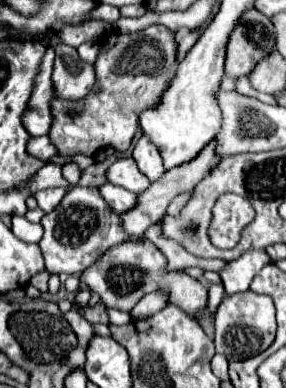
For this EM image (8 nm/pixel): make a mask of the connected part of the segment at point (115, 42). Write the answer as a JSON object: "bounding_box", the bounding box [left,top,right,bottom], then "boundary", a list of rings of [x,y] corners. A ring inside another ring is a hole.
{"bounding_box":[49,25,175,157],"boundary":[[[151,25],[137,33],[111,31],[99,39],[99,55],[95,61],[95,85],[83,101],[53,99],[49,139],[61,157],[87,155],[113,147],[125,153],[135,137],[141,109],[155,103],[165,89],[165,81],[175,73],[175,39],[163,25]],[[69,109],[79,109],[77,117],[65,115]]]}

